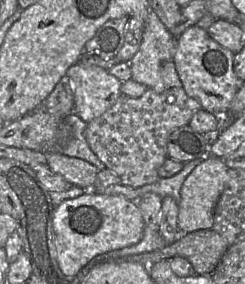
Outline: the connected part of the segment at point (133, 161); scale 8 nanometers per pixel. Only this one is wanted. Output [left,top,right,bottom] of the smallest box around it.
[86,87,202,188]

